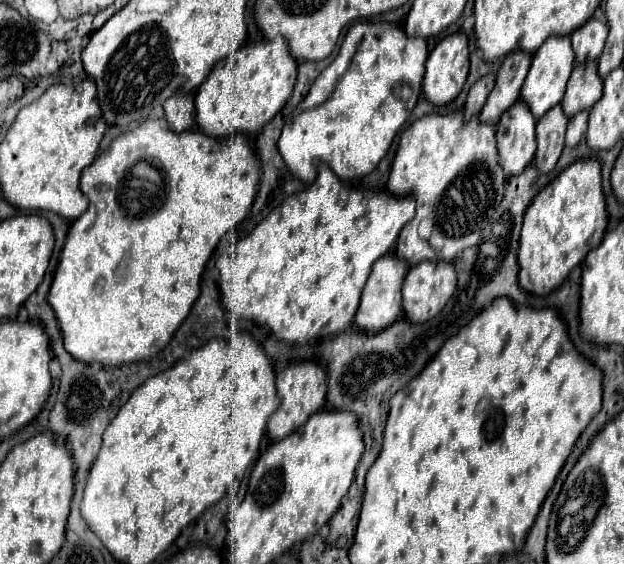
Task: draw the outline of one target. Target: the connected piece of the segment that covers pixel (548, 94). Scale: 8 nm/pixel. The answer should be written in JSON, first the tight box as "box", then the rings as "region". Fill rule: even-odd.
{"box":[521,37,575,119],"region":[[[549,37],[533,55],[533,63],[529,69],[529,75],[525,79],[525,85],[521,89],[521,99],[529,105],[531,113],[539,119],[543,117],[553,105],[561,103],[565,95],[565,85],[569,81],[569,75],[575,65],[575,53],[571,49],[569,37]]]}

